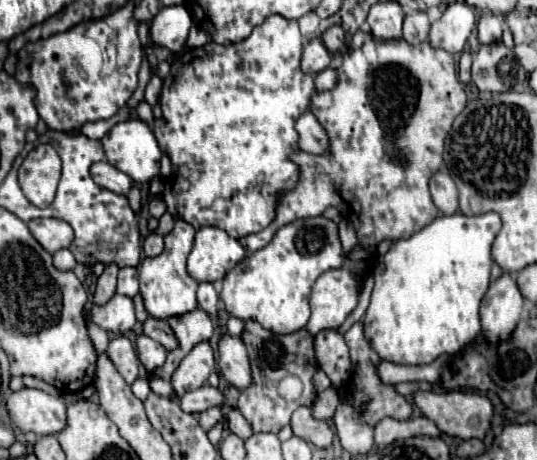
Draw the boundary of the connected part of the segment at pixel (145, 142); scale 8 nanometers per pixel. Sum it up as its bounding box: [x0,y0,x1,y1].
[101,118,161,182]

